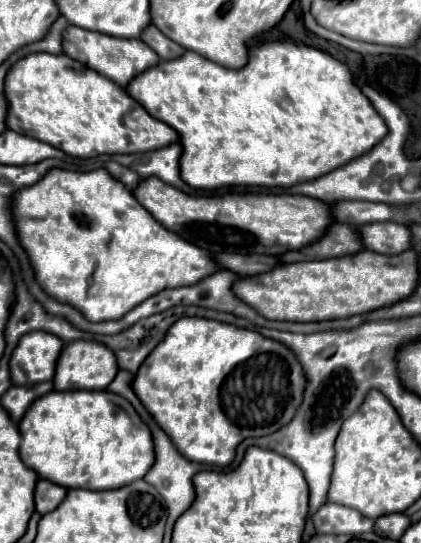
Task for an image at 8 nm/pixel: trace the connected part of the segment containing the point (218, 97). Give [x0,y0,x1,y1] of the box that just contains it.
[126,42,388,190]

